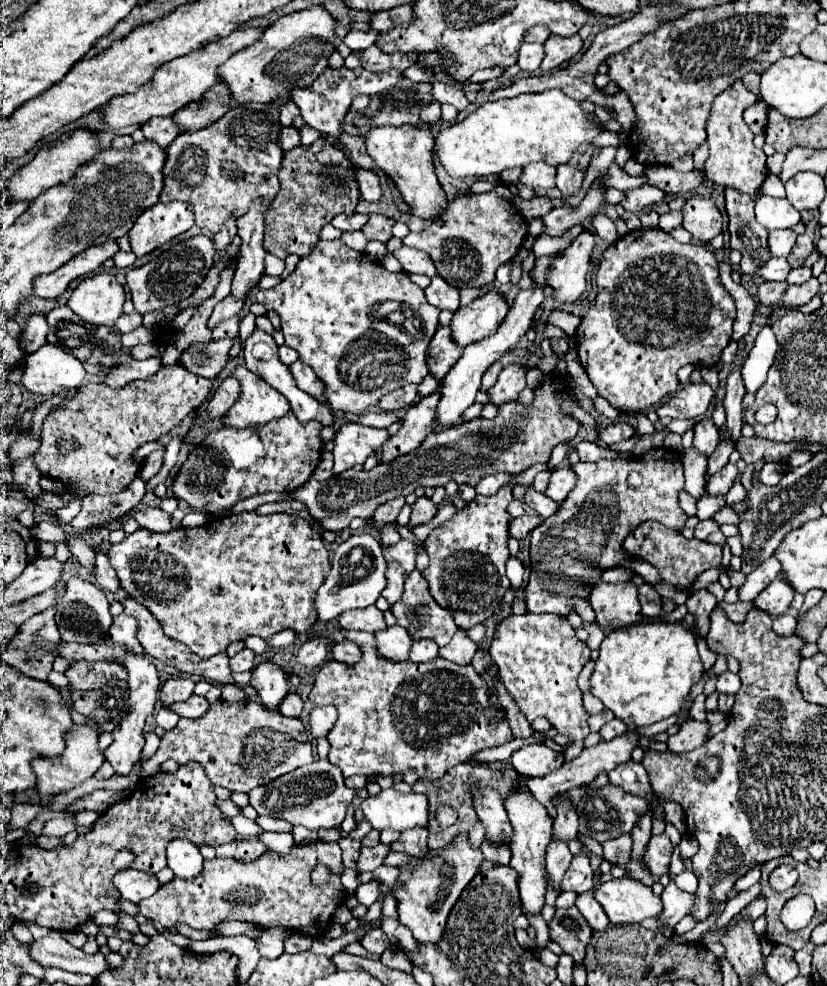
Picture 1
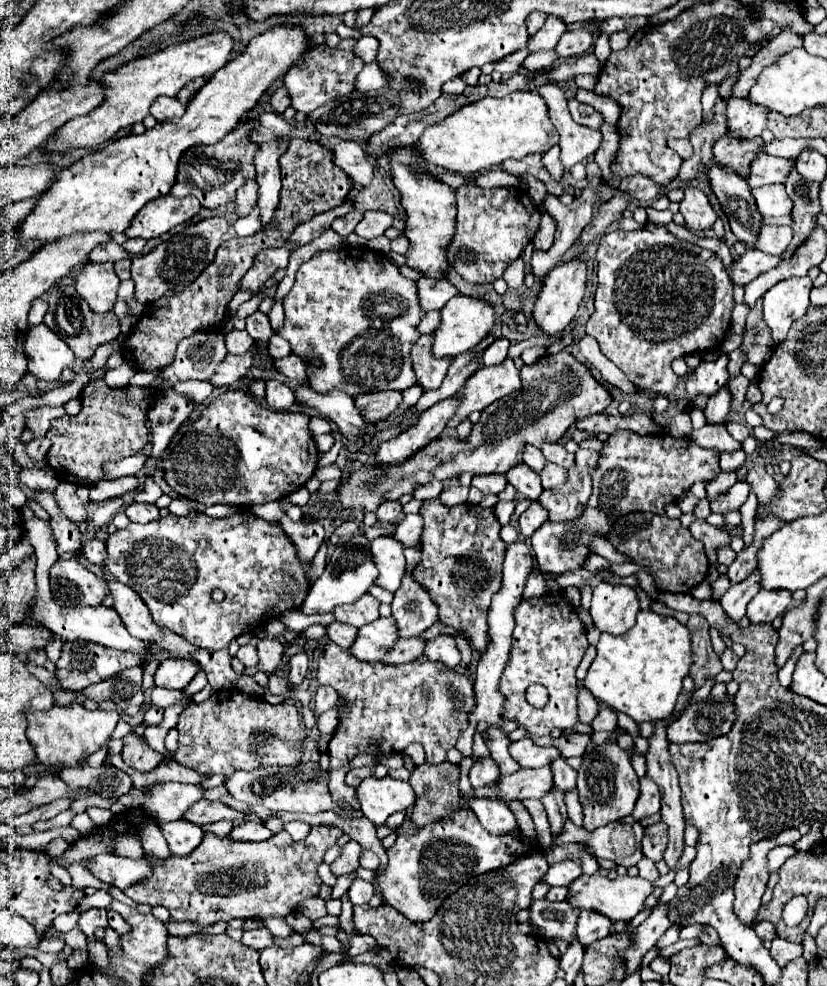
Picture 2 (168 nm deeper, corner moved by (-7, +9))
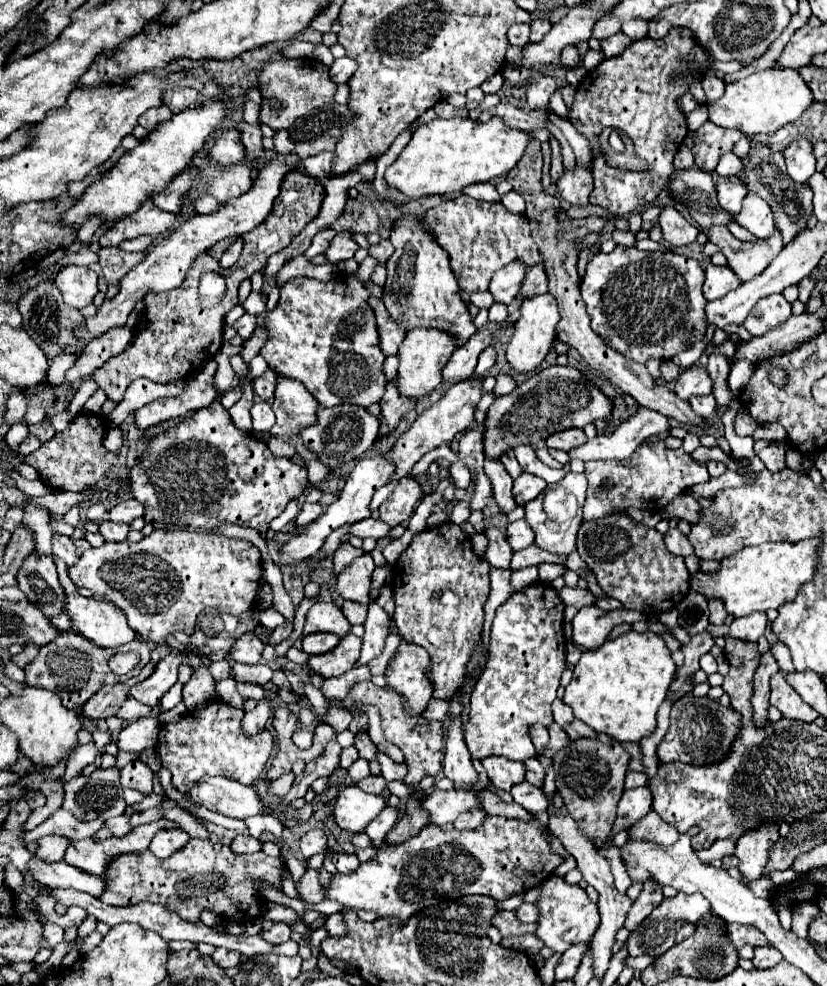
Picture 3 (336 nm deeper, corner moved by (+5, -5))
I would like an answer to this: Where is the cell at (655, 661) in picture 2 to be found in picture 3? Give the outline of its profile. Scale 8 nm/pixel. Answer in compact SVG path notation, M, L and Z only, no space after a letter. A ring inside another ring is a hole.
M629 630L621 634L615 640L605 642L595 652L583 652L581 660L577 662L573 670L573 680L565 686L563 702L571 706L573 716L587 726L591 726L597 734L607 734L609 738L617 742L639 742L641 738L649 736L655 730L655 714L661 706L661 702L667 696L667 688L673 680L677 666L671 660L671 652L665 646L663 638L653 632L635 632Z

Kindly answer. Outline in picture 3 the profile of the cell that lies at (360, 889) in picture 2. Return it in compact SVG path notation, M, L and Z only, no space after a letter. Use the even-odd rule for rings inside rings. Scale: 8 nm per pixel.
M341 912L331 914L331 916L327 918L327 922L325 922L325 930L327 930L327 938L329 938L329 936L343 938L343 936L347 934L345 924L343 924L343 916L341 916Z

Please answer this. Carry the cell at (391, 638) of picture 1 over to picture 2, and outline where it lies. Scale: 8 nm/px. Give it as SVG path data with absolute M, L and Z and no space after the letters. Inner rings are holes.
M379 618L377 622L359 628L359 636L349 652L359 660L377 662L393 650L397 640L397 624L393 624L393 618Z

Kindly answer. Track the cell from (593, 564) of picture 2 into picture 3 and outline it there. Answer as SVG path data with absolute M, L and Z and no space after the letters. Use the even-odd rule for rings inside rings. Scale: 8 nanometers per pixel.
M539 564L539 580L553 582L557 576L563 576L565 566L559 564Z

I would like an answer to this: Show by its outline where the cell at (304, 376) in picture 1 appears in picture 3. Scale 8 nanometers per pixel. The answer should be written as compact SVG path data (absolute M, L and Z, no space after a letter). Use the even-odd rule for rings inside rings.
M269 368L259 378L253 380L253 390L261 400L269 402L273 398L273 392L275 392L275 382L277 382L277 374Z

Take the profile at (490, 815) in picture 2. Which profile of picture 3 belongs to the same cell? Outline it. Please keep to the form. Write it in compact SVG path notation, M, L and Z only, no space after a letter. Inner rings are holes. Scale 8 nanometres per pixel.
M471 810L471 812L465 812L465 814L461 814L455 822L453 822L453 826L457 828L457 830L475 830L475 828L479 828L483 822L485 822L485 812L483 810Z

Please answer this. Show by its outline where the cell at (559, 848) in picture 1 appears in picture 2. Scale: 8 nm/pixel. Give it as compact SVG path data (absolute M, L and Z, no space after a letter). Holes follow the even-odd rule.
M559 790L549 792L547 796L543 796L543 806L547 810L549 816L549 826L551 826L551 836L559 836L563 830L563 824L567 820L567 810L565 810L565 802L563 802L563 794Z

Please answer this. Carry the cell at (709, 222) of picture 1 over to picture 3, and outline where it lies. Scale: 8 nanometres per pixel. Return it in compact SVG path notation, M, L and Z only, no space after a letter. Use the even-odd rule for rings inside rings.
M663 206L659 214L659 226L663 230L663 238L671 246L689 246L697 240L699 230L689 224L673 206Z

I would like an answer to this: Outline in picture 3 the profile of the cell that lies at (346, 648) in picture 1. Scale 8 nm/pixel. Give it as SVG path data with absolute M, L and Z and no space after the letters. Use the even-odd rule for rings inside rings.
M315 632L315 634L307 634L303 636L303 650L307 654L325 654L329 650L333 650L339 642L337 634L329 634L329 632Z

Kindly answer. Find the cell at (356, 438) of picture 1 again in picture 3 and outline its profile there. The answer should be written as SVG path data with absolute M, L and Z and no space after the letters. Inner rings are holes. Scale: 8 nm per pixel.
M277 374L277 386L273 396L273 412L277 416L277 422L271 430L265 434L255 434L257 440L267 442L267 438L289 438L299 434L301 428L311 426L317 420L317 400L301 386L301 382L295 382L293 378L285 378Z

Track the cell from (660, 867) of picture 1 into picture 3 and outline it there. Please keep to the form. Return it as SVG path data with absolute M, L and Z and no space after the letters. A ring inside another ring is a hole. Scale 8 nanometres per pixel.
M649 812L647 816L643 816L641 820L637 820L631 828L629 828L629 836L631 838L645 838L645 840L655 840L663 846L671 846L673 842L677 842L679 832L673 830L671 824L663 822L659 818L657 812Z

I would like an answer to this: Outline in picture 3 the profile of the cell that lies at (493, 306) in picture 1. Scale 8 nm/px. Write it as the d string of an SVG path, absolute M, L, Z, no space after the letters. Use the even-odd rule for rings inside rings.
M415 328L407 332L405 340L401 342L397 356L399 356L399 366L397 366L397 388L405 398L421 398L427 396L431 390L437 388L441 382L441 370L447 364L455 350L455 340L449 334L443 334L441 330L433 328Z

